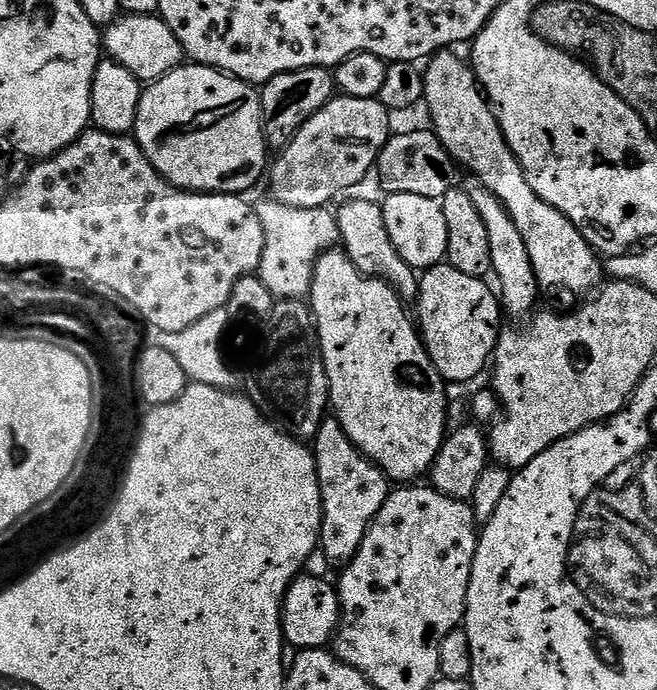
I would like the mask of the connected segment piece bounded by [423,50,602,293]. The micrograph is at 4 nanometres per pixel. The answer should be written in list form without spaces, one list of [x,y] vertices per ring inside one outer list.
[[[452,50],[435,53],[423,69],[423,100],[433,116],[432,131],[452,155],[453,161],[461,169],[469,168],[472,171],[469,173],[486,186],[502,206],[506,206],[510,218],[514,218],[514,226],[518,226],[522,234],[522,242],[526,242],[526,250],[530,250],[530,262],[541,289],[591,293],[601,283],[601,257],[570,218],[534,194],[530,182],[526,182],[522,166],[504,141],[498,118],[476,79],[475,71],[467,59],[459,60],[454,53]]]

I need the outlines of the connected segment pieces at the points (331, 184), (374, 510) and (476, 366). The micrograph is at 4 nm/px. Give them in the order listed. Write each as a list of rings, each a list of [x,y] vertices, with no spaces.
[[[337,95],[335,98],[331,99],[328,104],[322,106],[312,117],[310,117],[304,125],[296,132],[296,136],[293,137],[291,141],[282,149],[279,153],[280,156],[275,157],[274,163],[270,168],[270,176],[272,172],[272,192],[270,192],[271,199],[277,200],[278,203],[284,203],[286,206],[292,206],[296,208],[322,208],[328,205],[331,205],[331,200],[335,196],[343,197],[345,194],[343,192],[348,192],[351,190],[355,184],[360,184],[364,179],[367,178],[368,172],[370,173],[376,167],[376,160],[380,157],[380,152],[386,146],[390,135],[390,118],[388,117],[389,111],[388,107],[381,102],[379,98],[373,98],[367,100],[366,98],[354,98],[353,96],[341,96]]]
[[[334,418],[325,419],[314,441],[318,470],[318,486],[322,494],[322,526],[318,551],[328,559],[333,569],[342,570],[358,554],[368,525],[382,510],[390,491],[390,481],[382,469],[363,456],[350,442],[346,430]]]
[[[447,262],[435,264],[420,276],[420,320],[418,316],[418,331],[424,342],[428,357],[434,362],[438,374],[445,382],[452,380],[456,384],[464,384],[472,380],[484,367],[489,367],[496,351],[496,341],[500,339],[502,325],[500,316],[502,309],[495,291],[487,288],[487,283],[478,278],[470,278],[470,274],[462,274],[462,270],[454,270]]]

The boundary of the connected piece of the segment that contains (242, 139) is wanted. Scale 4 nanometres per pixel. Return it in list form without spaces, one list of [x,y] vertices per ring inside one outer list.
[[[185,63],[174,71],[167,72],[162,79],[151,81],[141,91],[134,139],[140,145],[140,149],[146,154],[148,161],[154,166],[154,170],[158,170],[158,174],[176,188],[183,188],[189,192],[210,192],[213,194],[247,193],[247,188],[252,188],[259,182],[260,175],[263,172],[265,175],[266,169],[270,164],[270,156],[268,160],[270,147],[264,137],[263,118],[260,111],[260,95],[261,93],[253,85],[247,84],[244,80],[237,80],[235,76],[230,76],[227,72],[220,72],[216,68],[207,68],[205,64]]]

